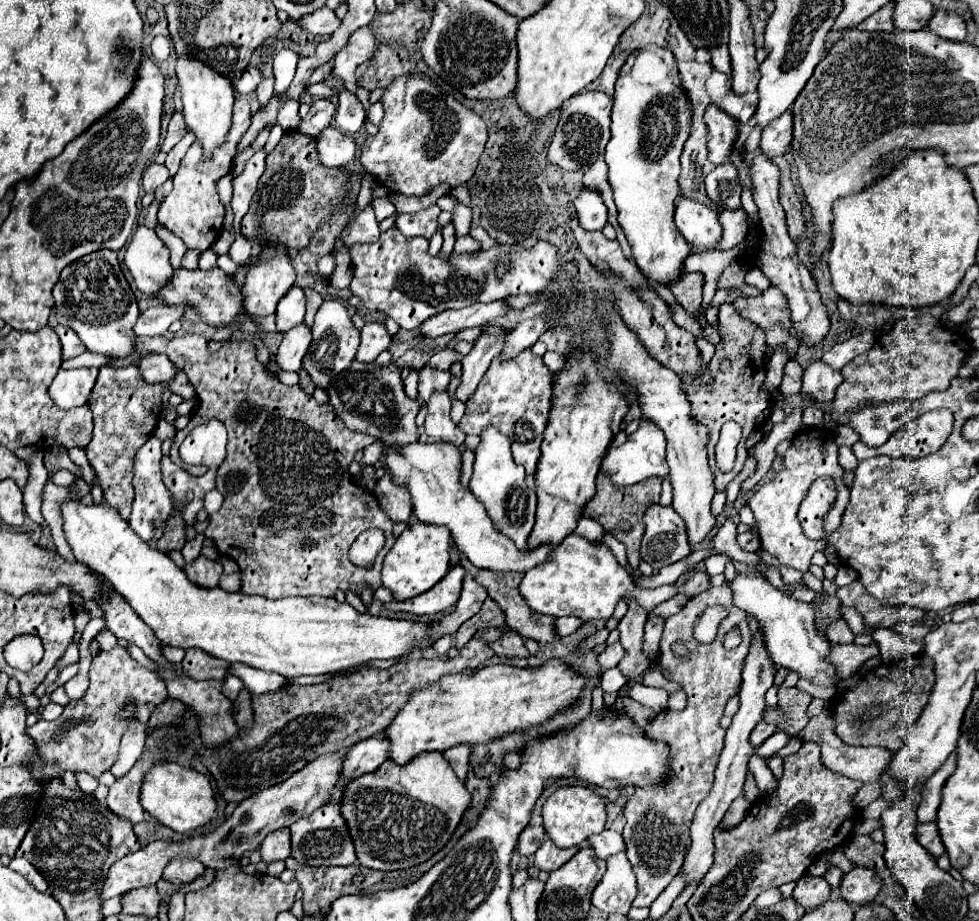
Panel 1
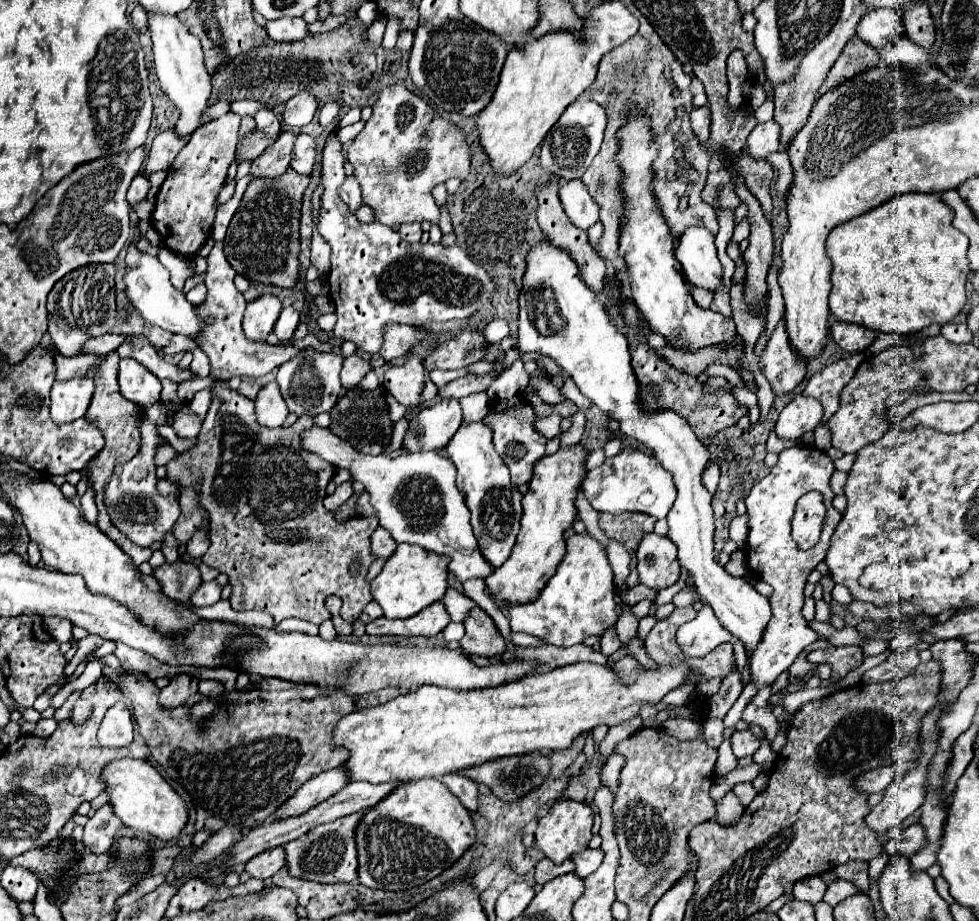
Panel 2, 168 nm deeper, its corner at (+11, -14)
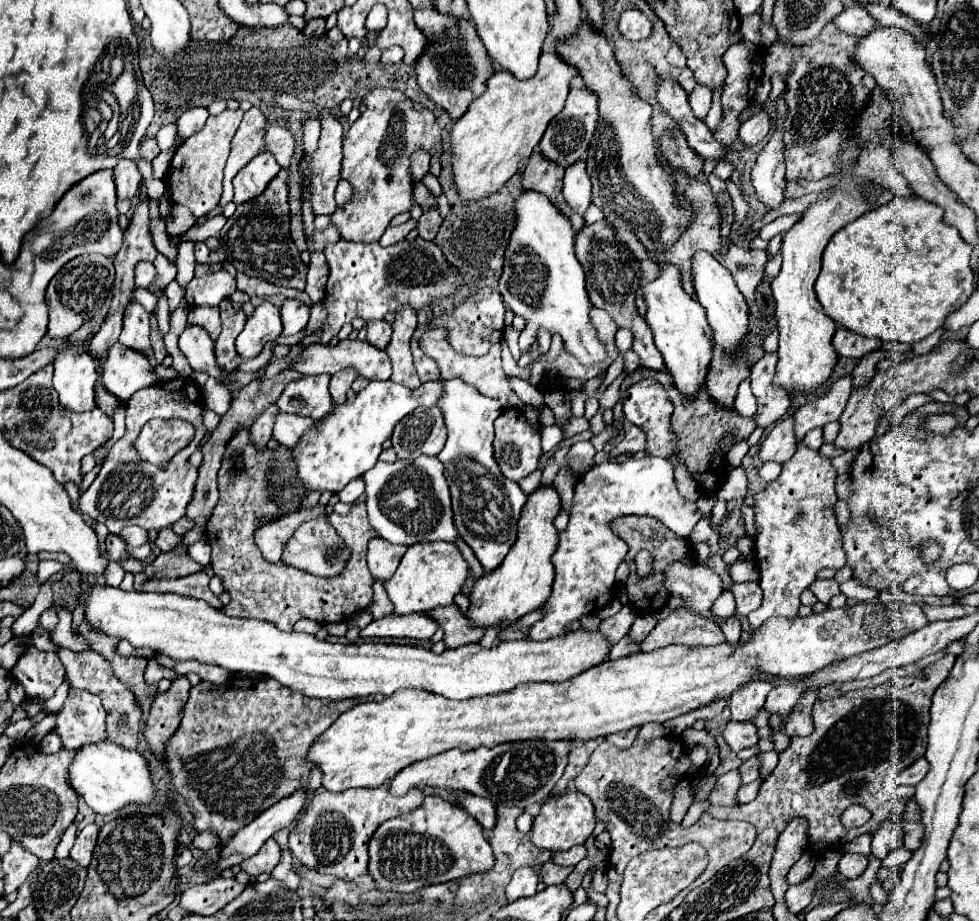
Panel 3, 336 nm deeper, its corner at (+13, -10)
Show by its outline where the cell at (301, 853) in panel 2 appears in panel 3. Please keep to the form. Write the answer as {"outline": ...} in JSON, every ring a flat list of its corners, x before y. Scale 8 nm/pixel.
{"outline":[[387,783,377,789,347,789,343,793,317,789,297,819,295,829,289,833,289,849,307,869,353,881,367,873,367,843,375,833,375,827,387,819,395,819,395,815,415,811,423,803,423,797,423,791,395,797,387,791]]}

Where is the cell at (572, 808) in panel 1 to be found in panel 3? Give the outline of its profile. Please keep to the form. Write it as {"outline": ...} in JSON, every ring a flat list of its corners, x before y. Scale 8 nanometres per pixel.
{"outline":[[569,791,569,793,563,793,563,795,555,795,541,805,539,815,533,819,533,827,529,831,529,837,531,837,531,843,541,847,541,849,567,851,575,845,585,843,587,837,593,833,595,823,597,823,597,819,595,819,591,799,585,793]]}

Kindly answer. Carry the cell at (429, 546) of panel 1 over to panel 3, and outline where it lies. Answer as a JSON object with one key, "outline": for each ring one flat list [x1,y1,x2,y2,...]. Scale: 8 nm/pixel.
{"outline":[[447,541,415,543,403,555,397,573,385,583,385,591,397,615,427,613,435,607,451,605,453,597,461,593,461,587,467,577,469,577,469,565,453,543]]}

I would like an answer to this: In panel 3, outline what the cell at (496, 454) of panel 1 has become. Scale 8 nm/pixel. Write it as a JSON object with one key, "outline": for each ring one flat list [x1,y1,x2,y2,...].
{"outline":[[447,379,443,381,443,395,437,407,443,411,447,425,447,443,437,459,443,461,445,479,451,487,455,527,481,561,483,571,491,573,517,541,517,519,527,501,521,487,509,481,493,459,493,421,499,417,501,405,461,379]]}

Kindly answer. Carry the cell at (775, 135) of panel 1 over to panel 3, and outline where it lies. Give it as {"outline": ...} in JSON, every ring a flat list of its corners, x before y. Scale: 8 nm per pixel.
{"outline":[[759,111,757,115,741,121,739,125,739,139,745,145,759,143,767,133,769,133,769,115,765,111]]}

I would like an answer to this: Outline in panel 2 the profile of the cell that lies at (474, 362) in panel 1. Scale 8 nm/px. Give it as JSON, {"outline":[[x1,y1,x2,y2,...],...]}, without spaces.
{"outline":[[443,399,435,407,423,409,417,421,409,423,403,445,409,453,441,449,457,433,461,419,461,403,457,399]]}

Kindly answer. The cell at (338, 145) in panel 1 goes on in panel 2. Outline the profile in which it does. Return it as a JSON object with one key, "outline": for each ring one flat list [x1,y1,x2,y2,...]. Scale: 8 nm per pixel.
{"outline":[[301,133,301,135,297,137,297,141,295,141,291,167,293,167,297,173,301,173,301,175,311,175,315,163,317,163,317,145,315,145,315,137]]}

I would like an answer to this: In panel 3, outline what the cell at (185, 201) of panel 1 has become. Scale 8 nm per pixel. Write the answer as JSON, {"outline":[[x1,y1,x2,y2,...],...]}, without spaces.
{"outline":[[225,109,217,117,209,117,205,127,191,135,183,145,177,149,171,167,167,171,167,183,173,185,173,203,181,203,191,209,195,217,203,217,213,211,221,197,221,181,223,181,223,167,231,151,231,139,239,129,243,119,243,111,229,111]]}

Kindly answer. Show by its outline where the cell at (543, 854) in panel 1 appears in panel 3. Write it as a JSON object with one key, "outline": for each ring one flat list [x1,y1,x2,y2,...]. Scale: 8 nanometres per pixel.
{"outline":[[547,861,543,867,541,867,541,877,543,877,543,883,545,885,559,885,567,879,567,875,573,871,573,867,559,867,551,861]]}

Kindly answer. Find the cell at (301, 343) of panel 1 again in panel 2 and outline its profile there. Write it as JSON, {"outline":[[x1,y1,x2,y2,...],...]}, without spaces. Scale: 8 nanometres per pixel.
{"outline":[[271,381,257,393,255,413,257,413,257,421,265,427,281,427,283,425,289,411,285,407,285,399,281,399,277,381]]}

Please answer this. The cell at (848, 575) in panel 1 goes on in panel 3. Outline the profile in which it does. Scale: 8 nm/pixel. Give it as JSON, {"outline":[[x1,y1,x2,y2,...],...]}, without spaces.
{"outline":[[849,579,847,583,843,583,841,593,849,599,855,599,855,601,873,601,879,595,877,589,871,589,865,583,859,583,857,579]]}

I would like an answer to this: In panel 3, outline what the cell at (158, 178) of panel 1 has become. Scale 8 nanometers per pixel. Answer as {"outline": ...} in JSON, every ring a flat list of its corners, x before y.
{"outline":[[121,159,113,167,113,175,115,175,115,183,117,183,115,185,117,187,117,199,131,199,137,195,143,177,141,177,135,161]]}

